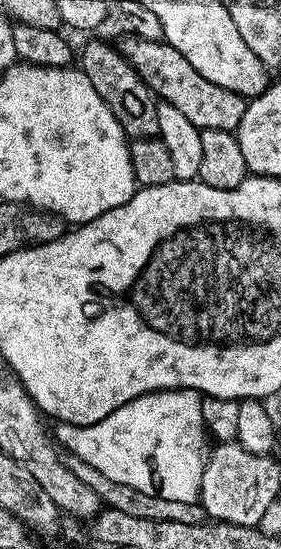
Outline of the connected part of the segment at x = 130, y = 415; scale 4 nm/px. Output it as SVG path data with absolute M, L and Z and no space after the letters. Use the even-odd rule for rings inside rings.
M191 388L149 392L112 410L108 418L95 424L59 423L56 440L65 451L78 455L112 482L124 483L141 493L169 501L192 503L198 500L208 455L202 399Z

